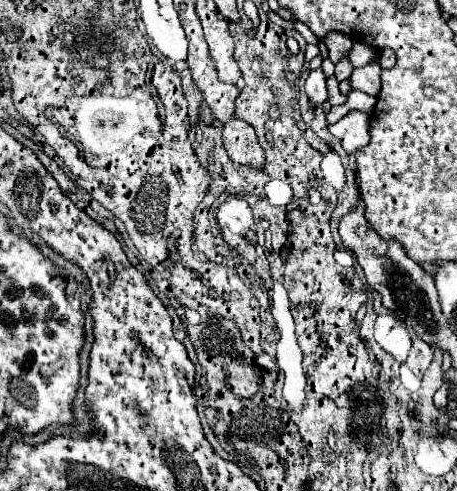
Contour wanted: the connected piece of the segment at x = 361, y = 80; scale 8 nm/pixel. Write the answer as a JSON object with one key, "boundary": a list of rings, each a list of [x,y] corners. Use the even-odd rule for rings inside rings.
{"boundary":[[[370,62],[364,68],[356,68],[350,76],[350,88],[354,90],[362,90],[370,96],[378,96],[380,94],[380,64],[378,62]]]}

